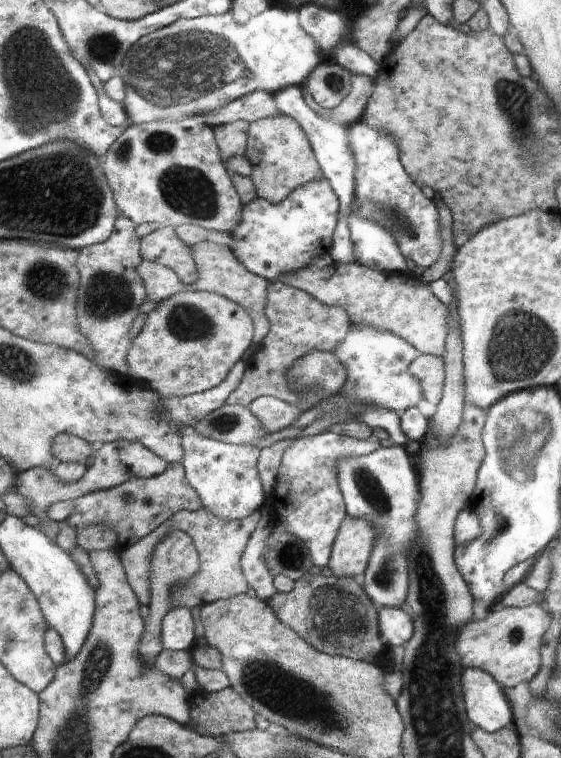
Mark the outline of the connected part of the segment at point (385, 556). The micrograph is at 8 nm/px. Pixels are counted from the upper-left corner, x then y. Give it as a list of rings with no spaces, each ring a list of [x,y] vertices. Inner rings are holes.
[[[379,447],[364,456],[346,456],[338,464],[338,486],[341,487],[342,494],[346,494],[345,512],[350,518],[364,518],[376,528],[376,540],[372,546],[372,554],[368,564],[366,564],[365,574],[360,577],[360,583],[366,592],[370,602],[376,602],[379,608],[399,608],[408,598],[408,584],[410,584],[410,570],[408,570],[408,560],[406,560],[406,550],[410,550],[412,540],[420,536],[418,526],[414,524],[414,514],[418,508],[418,478],[412,468],[412,462],[406,454],[405,447],[390,448]]]

